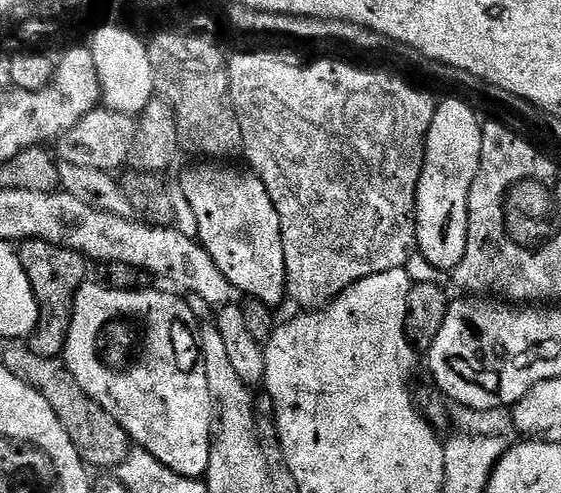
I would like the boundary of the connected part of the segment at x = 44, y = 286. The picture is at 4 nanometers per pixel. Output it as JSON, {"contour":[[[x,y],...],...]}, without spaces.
{"contour":[[[39,239],[20,242],[17,258],[23,263],[23,271],[27,271],[27,279],[39,307],[35,331],[27,339],[29,349],[35,351],[35,355],[43,355],[43,359],[60,358],[65,352],[73,318],[73,297],[87,281],[87,258],[74,249],[64,249]]]}

